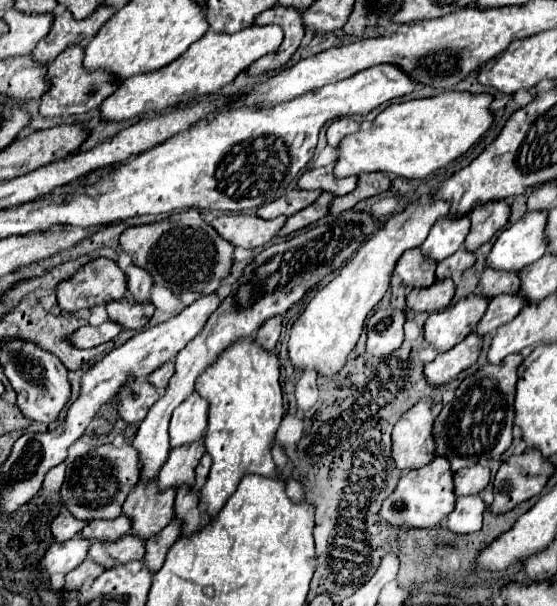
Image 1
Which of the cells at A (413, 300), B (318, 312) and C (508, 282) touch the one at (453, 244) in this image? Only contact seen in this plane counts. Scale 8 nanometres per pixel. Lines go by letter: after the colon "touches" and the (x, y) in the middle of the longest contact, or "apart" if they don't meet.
A: apart
B: touches (431, 228)
C: apart

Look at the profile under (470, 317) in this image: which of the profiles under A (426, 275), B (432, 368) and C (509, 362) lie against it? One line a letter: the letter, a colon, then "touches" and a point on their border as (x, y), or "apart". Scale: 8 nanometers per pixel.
A: apart
B: touches (455, 344)
C: apart

